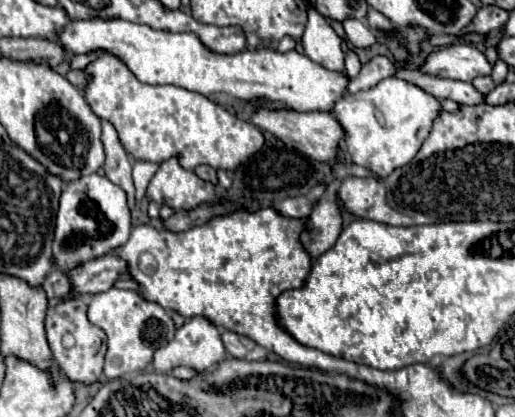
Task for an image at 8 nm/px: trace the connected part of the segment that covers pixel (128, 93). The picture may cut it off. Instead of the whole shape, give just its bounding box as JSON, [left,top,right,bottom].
[84,53,264,171]

